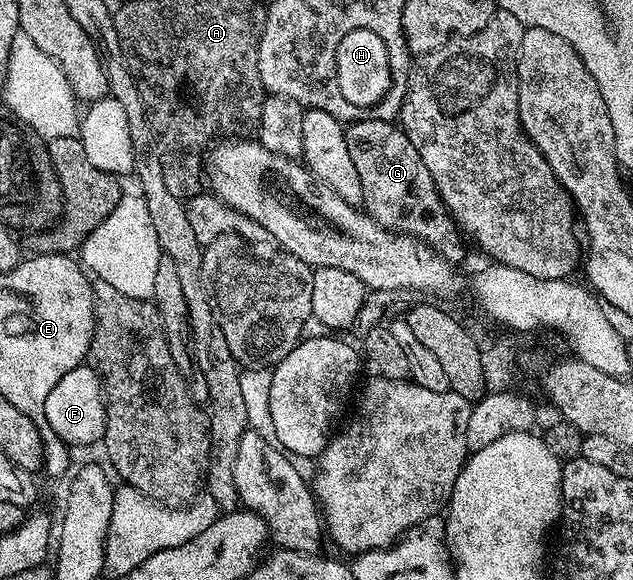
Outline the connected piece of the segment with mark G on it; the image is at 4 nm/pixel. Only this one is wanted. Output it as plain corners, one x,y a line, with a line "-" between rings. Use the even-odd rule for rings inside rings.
375,119
350,121
345,125
345,138
363,183
364,212
385,229
418,237
446,261
457,263
461,257
462,234
453,214
437,194
431,171
427,171
427,163
419,159
419,151
415,151
400,124

